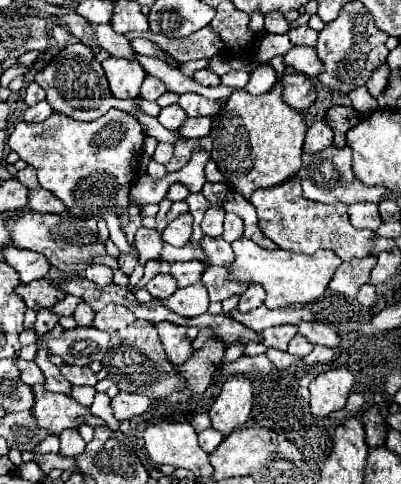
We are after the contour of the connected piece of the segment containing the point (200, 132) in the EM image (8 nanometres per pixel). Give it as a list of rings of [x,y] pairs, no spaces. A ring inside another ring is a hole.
[[[188,117],[184,125],[178,129],[182,139],[200,139],[210,133],[212,119],[210,117]]]

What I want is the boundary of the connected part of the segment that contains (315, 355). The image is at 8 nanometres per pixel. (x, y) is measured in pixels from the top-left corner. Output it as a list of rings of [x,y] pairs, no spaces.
[[[316,345],[316,347],[304,357],[304,363],[308,363],[308,365],[328,363],[328,361],[332,359],[332,355],[334,355],[334,351],[332,351],[330,347],[320,347],[320,345]]]

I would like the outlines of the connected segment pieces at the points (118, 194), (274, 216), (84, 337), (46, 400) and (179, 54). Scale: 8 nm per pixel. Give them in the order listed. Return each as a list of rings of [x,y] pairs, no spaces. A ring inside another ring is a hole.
[[[110,109],[104,117],[84,123],[54,111],[42,123],[16,123],[8,145],[22,161],[36,167],[40,185],[52,191],[66,205],[70,215],[80,219],[102,219],[110,231],[112,243],[118,249],[126,247],[128,241],[120,227],[120,211],[128,207],[128,189],[138,171],[144,145],[144,131],[136,117]]]
[[[300,177],[286,179],[280,185],[274,187],[258,187],[250,195],[250,203],[256,207],[258,213],[258,225],[262,233],[272,239],[280,249],[296,251],[296,253],[314,253],[318,249],[332,249],[336,255],[342,255],[342,259],[354,259],[354,257],[366,257],[372,247],[374,231],[358,231],[350,225],[348,219],[348,205],[344,203],[318,203],[310,201],[302,195]]]
[[[74,327],[64,329],[60,337],[42,335],[40,345],[52,355],[58,355],[68,365],[88,365],[90,361],[100,361],[110,337],[96,327]]]
[[[34,385],[34,407],[30,409],[36,417],[36,427],[52,435],[60,435],[64,429],[78,429],[80,425],[104,425],[102,419],[90,415],[90,409],[74,401],[64,393],[50,393],[44,385]]]
[[[204,27],[204,29],[196,31],[194,35],[182,37],[182,39],[170,39],[166,35],[154,35],[152,31],[148,33],[133,31],[127,33],[125,37],[129,41],[135,38],[150,39],[150,41],[158,43],[164,51],[168,51],[178,63],[196,61],[196,59],[210,59],[222,51],[222,41],[218,39],[218,35],[214,35],[214,31],[210,27]]]

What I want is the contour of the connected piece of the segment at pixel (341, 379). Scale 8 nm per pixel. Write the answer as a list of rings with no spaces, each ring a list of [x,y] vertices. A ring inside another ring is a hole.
[[[330,369],[310,383],[310,411],[326,417],[346,405],[354,377],[348,369]]]

